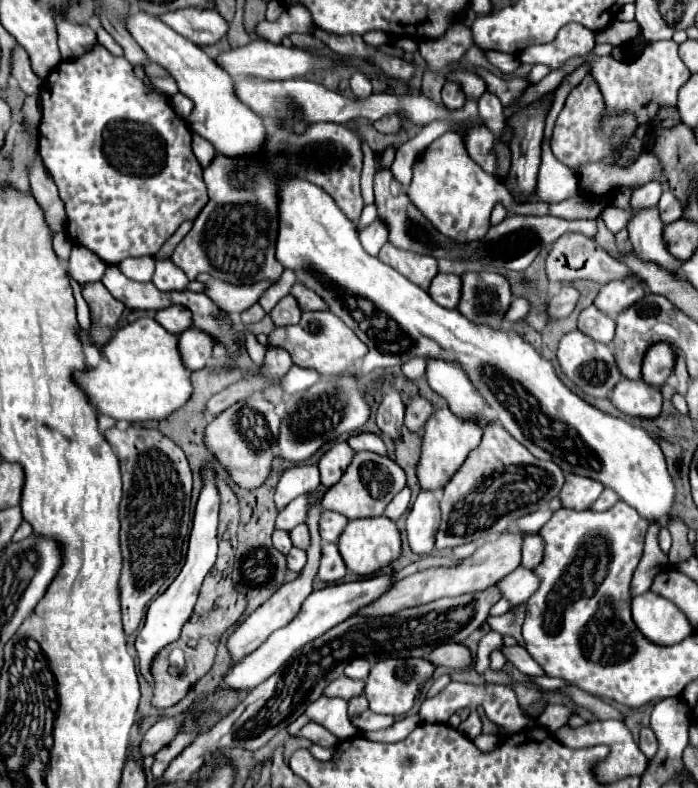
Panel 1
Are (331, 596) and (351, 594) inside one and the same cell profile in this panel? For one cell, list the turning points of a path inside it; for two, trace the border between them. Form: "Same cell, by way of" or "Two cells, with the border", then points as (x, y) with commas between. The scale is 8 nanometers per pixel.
Same cell, by way of (341, 596)

